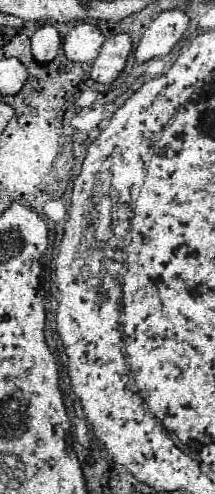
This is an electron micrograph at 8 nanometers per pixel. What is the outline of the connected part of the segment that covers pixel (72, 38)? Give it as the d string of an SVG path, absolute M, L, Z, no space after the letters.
M86 21L76 23L64 39L64 53L70 61L88 63L98 57L98 51L104 41L106 37L98 31L96 25L86 23Z

